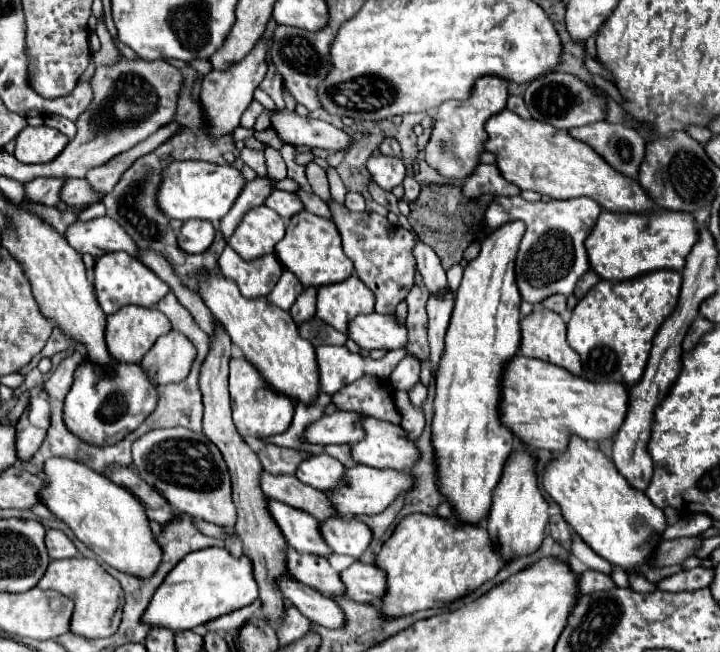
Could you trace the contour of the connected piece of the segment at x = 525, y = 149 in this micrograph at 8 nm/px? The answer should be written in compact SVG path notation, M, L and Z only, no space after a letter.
M505 109L487 121L485 131L489 133L485 149L497 155L501 175L519 189L537 191L551 199L591 197L601 209L611 213L651 213L657 209L657 203L641 189L637 179L627 179L611 169L601 155L589 145L569 137L563 129L553 129L553 125L535 119L523 121L519 115Z

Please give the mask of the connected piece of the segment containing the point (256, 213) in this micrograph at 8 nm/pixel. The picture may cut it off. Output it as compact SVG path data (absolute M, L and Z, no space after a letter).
M261 205L243 217L237 231L231 235L229 245L245 261L251 261L267 253L273 253L275 243L281 241L283 235L285 235L285 221L269 207Z

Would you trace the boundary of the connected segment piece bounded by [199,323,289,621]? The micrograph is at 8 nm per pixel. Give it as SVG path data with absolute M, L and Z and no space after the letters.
M217 323L217 333L211 337L209 353L201 365L199 373L199 387L203 393L203 433L219 447L223 453L223 459L231 473L233 483L233 503L237 507L237 525L235 533L241 537L241 545L245 545L245 555L253 561L255 581L259 585L259 599L263 615L269 617L269 621L281 621L281 613L285 613L285 597L281 597L281 589L277 589L277 577L289 577L289 571L285 569L285 549L287 541L281 537L281 529L273 525L273 517L269 517L269 509L265 509L265 493L261 493L261 473L263 467L257 459L257 455L251 451L251 447L243 441L243 437L237 433L233 421L231 421L231 403L229 403L229 391L227 391L227 369L231 359L231 339Z

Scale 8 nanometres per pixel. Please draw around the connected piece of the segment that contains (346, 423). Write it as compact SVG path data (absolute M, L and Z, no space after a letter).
M335 411L333 415L325 415L305 429L303 441L319 443L319 445L357 443L365 439L365 429L361 425L363 417L365 415L357 411Z

